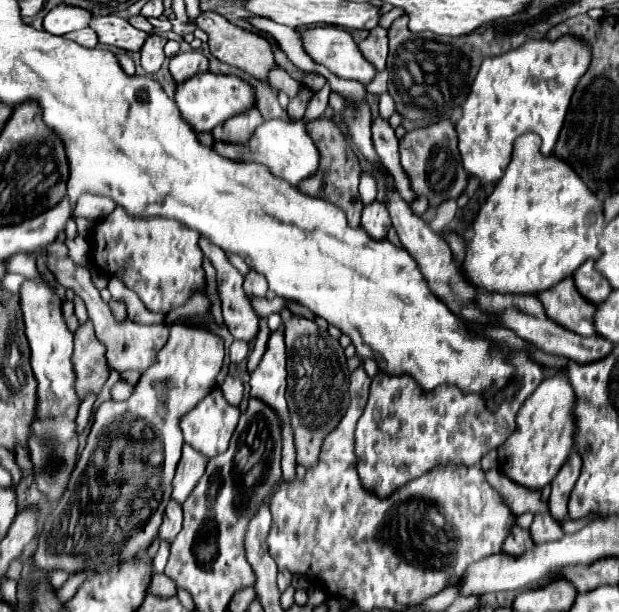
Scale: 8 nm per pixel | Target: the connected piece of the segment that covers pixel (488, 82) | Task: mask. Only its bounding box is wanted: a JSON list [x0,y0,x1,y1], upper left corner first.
[456,34,592,184]

